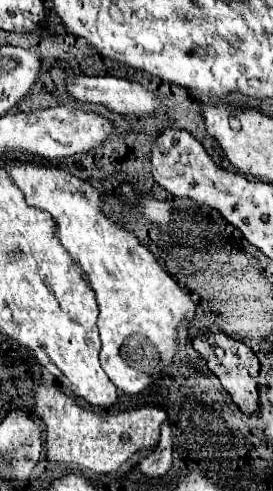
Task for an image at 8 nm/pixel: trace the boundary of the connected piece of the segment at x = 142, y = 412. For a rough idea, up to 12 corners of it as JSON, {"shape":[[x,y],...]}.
{"shape":[[36,385],[48,461],[100,475],[154,449],[166,413],[88,411]]}

